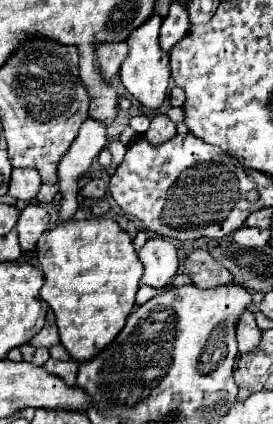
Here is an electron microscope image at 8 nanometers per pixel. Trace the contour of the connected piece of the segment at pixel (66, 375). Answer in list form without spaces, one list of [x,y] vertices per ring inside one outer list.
[[[50,358],[46,364],[44,364],[44,368],[50,372],[50,374],[54,374],[54,376],[58,376],[58,378],[62,378],[64,382],[68,382],[70,386],[76,382],[76,374],[78,374],[78,370],[76,370],[76,362],[72,362],[72,360],[68,360],[68,362],[62,362],[62,360],[54,360],[54,358]]]

